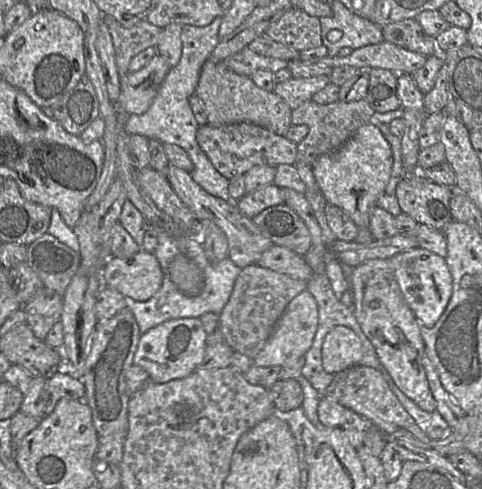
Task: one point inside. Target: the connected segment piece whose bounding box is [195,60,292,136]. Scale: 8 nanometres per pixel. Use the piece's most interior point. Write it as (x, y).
(228, 98)

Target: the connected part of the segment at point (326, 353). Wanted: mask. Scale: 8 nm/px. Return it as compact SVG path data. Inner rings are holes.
M336 326L326 334L321 353L323 369L329 374L336 374L358 364L362 346L352 329Z

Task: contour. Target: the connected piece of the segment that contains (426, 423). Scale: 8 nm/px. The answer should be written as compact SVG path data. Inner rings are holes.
M381 364L379 367L379 371L389 385L390 389L396 395L400 404L403 406L406 412L414 419L415 423L422 432L427 434L427 432L433 428L441 428L445 430L447 434L450 432L451 427L443 419L443 417L438 411L435 410L433 412L427 412L420 409L412 400L410 400L399 390L387 370Z

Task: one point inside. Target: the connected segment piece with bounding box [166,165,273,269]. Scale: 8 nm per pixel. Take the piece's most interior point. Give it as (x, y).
(246, 243)

